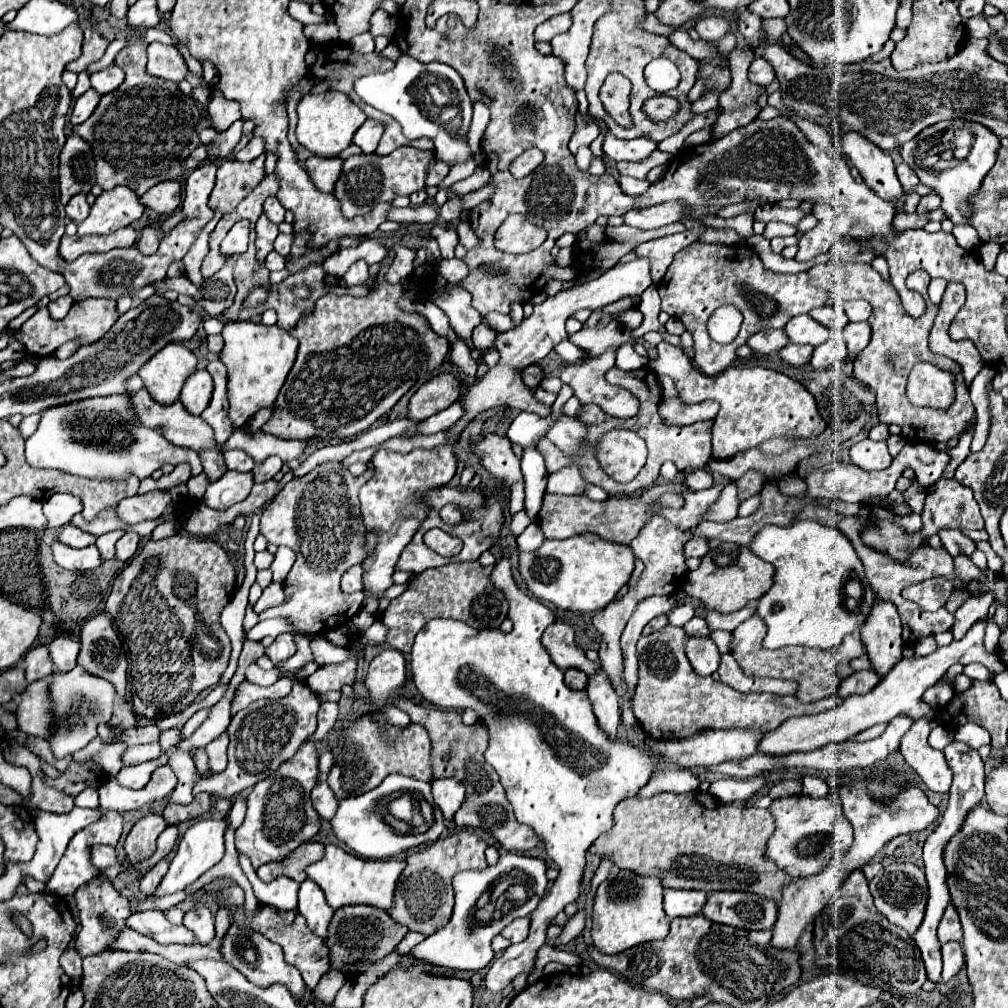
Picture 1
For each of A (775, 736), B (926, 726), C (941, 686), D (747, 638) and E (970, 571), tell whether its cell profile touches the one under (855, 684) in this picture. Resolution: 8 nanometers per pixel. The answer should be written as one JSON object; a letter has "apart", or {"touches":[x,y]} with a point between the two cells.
{"A":{"touches":[863,693]},"B":"apart","C":"apart","D":{"touches":[842,681]},"E":"apart"}

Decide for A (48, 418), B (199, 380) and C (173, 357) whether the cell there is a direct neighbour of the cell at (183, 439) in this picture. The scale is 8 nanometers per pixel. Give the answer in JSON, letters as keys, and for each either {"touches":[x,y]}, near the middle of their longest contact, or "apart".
{"A":{"touches":[158,428]},"B":{"touches":[187,410]},"C":{"touches":[157,400]}}

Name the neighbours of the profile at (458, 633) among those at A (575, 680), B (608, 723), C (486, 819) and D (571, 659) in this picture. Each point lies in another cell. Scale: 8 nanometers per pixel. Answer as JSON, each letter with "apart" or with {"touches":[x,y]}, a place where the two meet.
{"A":{"touches":[569,686]},"B":{"touches":[596,719]},"C":{"touches":[502,785]},"D":{"touches":[547,648]}}

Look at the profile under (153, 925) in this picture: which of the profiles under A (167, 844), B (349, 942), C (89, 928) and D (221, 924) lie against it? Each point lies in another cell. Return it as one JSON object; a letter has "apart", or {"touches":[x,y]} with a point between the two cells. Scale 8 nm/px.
{"A":"apart","B":"apart","C":{"touches":[127,920]},"D":"apart"}

